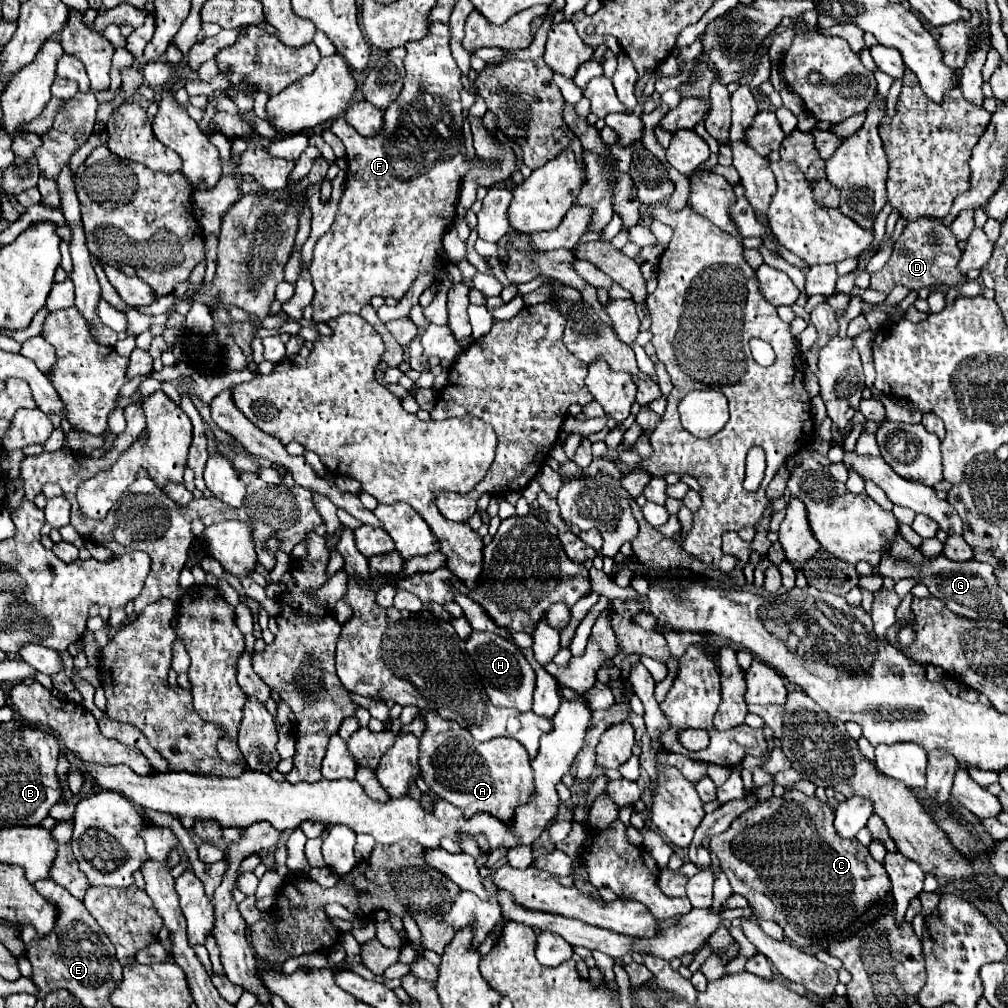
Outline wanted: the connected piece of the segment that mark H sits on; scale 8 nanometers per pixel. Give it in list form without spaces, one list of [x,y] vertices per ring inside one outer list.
[[[472,632],[470,638],[466,640],[466,652],[470,654],[470,660],[474,662],[476,672],[480,674],[486,694],[490,696],[494,706],[516,708],[518,712],[532,710],[532,694],[534,694],[536,674],[516,642],[502,638],[494,632]]]

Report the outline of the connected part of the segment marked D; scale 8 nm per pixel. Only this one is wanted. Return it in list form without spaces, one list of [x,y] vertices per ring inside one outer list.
[[[922,216],[922,220],[914,220],[914,224],[908,224],[900,238],[894,244],[894,254],[886,262],[886,266],[874,274],[870,274],[870,288],[890,294],[894,286],[906,286],[910,290],[936,290],[940,286],[956,286],[966,280],[956,268],[960,260],[960,248],[958,240],[954,238],[952,230],[948,224],[942,224],[942,220],[934,218],[930,220],[928,216]]]

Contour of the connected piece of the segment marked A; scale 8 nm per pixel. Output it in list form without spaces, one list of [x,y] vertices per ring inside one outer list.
[[[422,712],[420,718],[426,730],[420,738],[420,770],[426,786],[436,792],[438,798],[454,804],[466,818],[476,812],[488,812],[500,820],[510,820],[514,808],[524,804],[534,792],[532,762],[514,738],[494,738],[478,742],[452,720],[442,718],[436,712]]]

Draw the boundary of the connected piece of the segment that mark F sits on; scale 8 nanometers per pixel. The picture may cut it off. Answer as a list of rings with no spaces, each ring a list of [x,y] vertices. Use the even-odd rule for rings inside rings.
[[[430,24],[430,32],[422,40],[406,44],[406,50],[404,88],[396,104],[386,108],[380,134],[364,140],[348,140],[348,124],[342,116],[336,118],[330,126],[330,130],[346,146],[348,170],[336,220],[332,228],[322,238],[318,238],[310,264],[312,284],[316,290],[312,300],[316,322],[328,322],[330,318],[336,318],[344,312],[358,314],[372,296],[390,296],[400,300],[420,274],[438,278],[438,272],[442,270],[442,266],[436,264],[436,258],[442,258],[442,238],[456,216],[460,180],[468,168],[476,166],[476,160],[472,164],[464,162],[464,146],[460,134],[464,122],[460,104],[460,92],[464,90],[460,82],[462,74],[450,52],[450,24]],[[424,92],[444,100],[416,100],[416,96]]]

